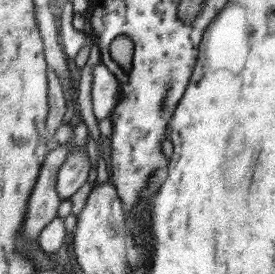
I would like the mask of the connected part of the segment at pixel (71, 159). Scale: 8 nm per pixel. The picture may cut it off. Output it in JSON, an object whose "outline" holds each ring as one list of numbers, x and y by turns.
{"outline":[[84,146,72,148,56,172,54,187,59,199,67,200,87,180,91,168]]}

